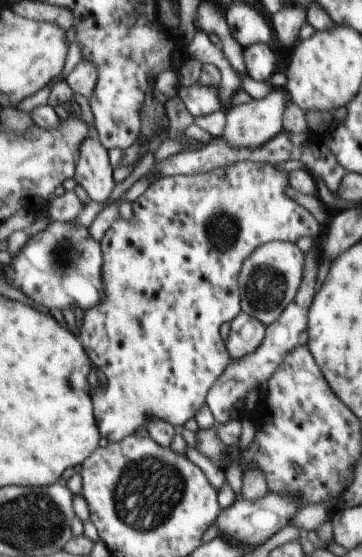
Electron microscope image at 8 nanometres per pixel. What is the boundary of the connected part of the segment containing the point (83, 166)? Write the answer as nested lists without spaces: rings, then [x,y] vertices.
[[[93,133],[80,147],[74,180],[85,190],[89,201],[104,203],[115,188],[111,172],[113,168],[107,159],[107,148]]]

